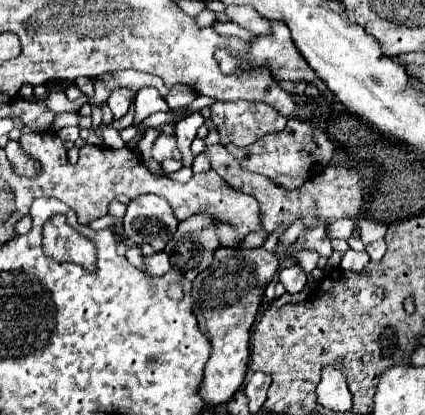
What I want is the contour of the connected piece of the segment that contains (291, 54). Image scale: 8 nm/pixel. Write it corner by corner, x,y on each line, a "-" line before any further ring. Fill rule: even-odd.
271,22
271,26
273,34
259,36
255,42
251,42
247,62
251,66
269,68
275,80
303,80
307,84
315,84
319,92
325,92
325,82
317,78
315,70
295,48
289,28
283,22

